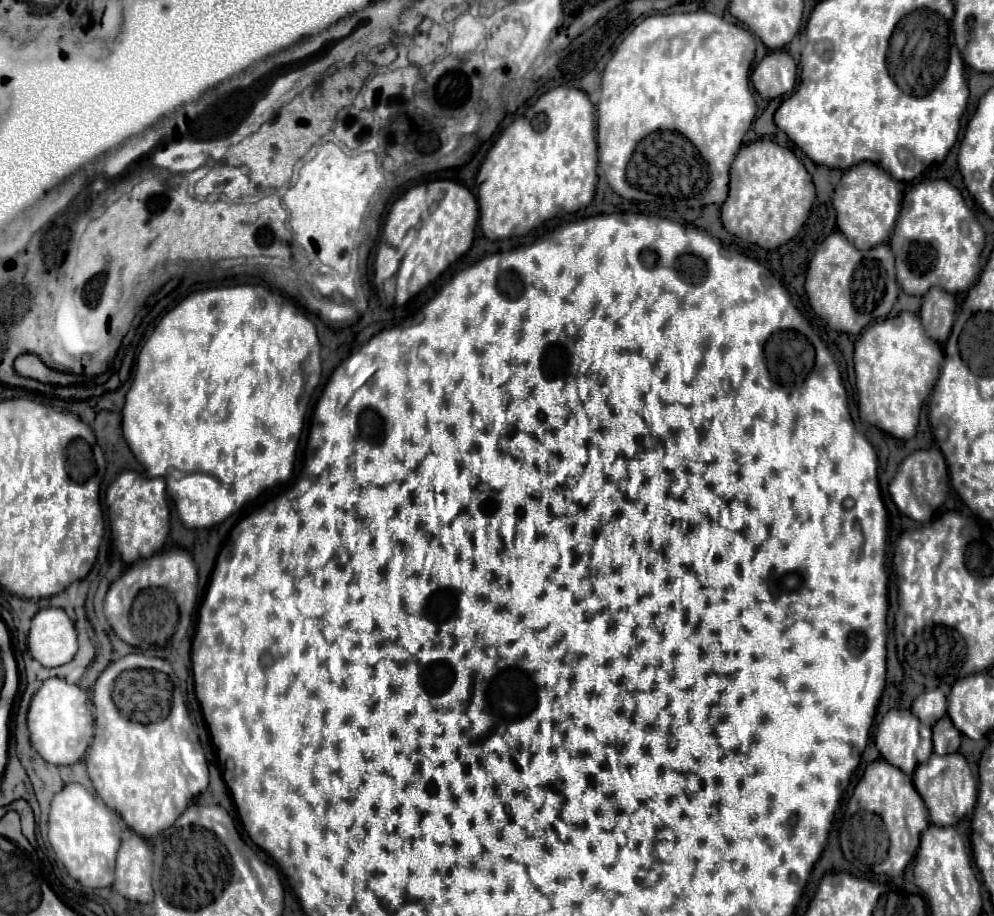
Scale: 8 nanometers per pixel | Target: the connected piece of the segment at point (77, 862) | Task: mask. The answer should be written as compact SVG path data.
M67 784L55 794L49 812L49 842L69 876L89 888L105 888L113 884L115 856L119 850L119 816L105 802L87 792L81 784Z

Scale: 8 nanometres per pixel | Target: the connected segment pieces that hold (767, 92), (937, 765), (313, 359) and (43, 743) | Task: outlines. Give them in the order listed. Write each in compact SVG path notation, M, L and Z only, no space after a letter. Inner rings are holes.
M783 50L769 52L751 74L751 82L755 90L765 100L793 92L795 78L797 78L797 66L793 58Z
M959 752L945 754L945 756L933 754L927 762L917 766L913 784L929 810L931 822L937 826L955 826L963 816L967 816L973 810L977 802L977 782L971 774L969 764Z
M249 284L221 286L221 288L195 292L159 320L159 324L155 326L155 330L151 332L151 336L147 338L147 342L143 344L143 348L139 352L135 378L125 396L125 406L123 406L123 436L125 436L131 452L135 454L135 458L143 464L146 475L150 478L165 478L167 496L175 502L177 514L179 514L181 522L185 524L185 528L211 528L215 524L225 522L231 514L239 512L245 504L249 505L244 507L243 513L249 514L253 509L264 505L265 501L258 498L266 496L268 499L269 495L265 495L265 491L281 482L287 482L293 474L293 462L295 462L299 436L303 430L305 410L307 410L311 394L317 388L319 378L321 378L321 356L319 356L321 346L319 346L319 338L317 338L313 322L305 314L297 312L297 308L293 304L289 304L283 296L279 302L279 296L281 294L277 294L265 286L249 286ZM221 456L225 456L225 460L233 460L231 472L227 472L229 482L221 482L219 478L213 476L213 472L217 472L217 460L221 460Z
M49 678L31 700L27 726L31 744L43 760L57 766L71 766L83 758L93 742L93 702L79 686L67 684L63 678Z

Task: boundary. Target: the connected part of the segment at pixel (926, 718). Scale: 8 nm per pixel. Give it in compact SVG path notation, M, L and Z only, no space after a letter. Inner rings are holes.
M935 688L931 692L921 694L913 702L911 712L921 720L923 726L933 726L939 718L943 718L947 714L947 698L939 688Z

